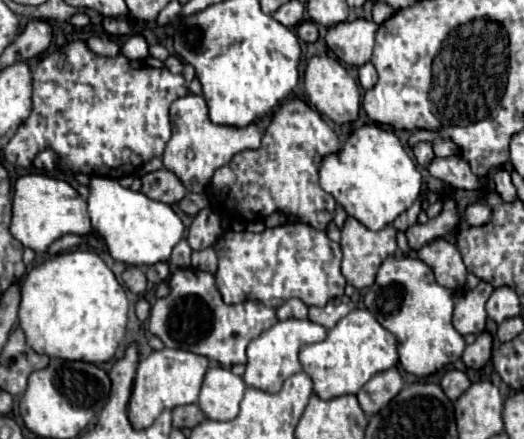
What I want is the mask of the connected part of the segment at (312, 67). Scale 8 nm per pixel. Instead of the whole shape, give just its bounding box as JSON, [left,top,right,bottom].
[304,56,360,124]

